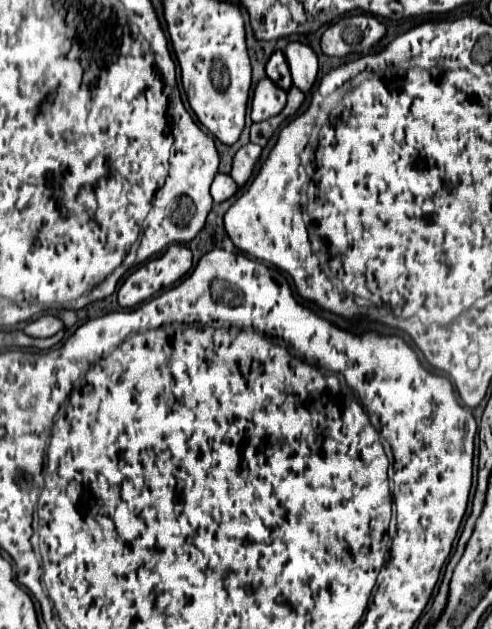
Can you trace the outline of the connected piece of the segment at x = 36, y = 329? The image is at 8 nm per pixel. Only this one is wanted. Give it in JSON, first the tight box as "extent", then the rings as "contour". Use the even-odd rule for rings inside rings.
{"extent":[24,315,64,337],"contour":[[[42,315],[36,321],[28,323],[24,327],[24,333],[30,335],[30,337],[52,337],[52,335],[56,335],[62,329],[64,329],[64,323],[58,317],[54,317],[54,315]]]}

